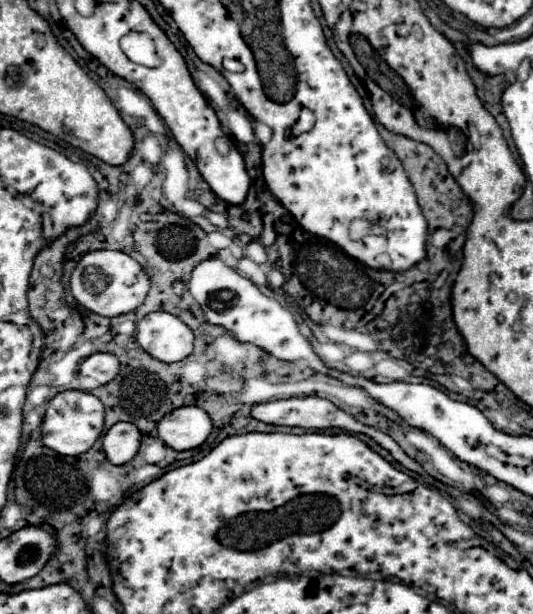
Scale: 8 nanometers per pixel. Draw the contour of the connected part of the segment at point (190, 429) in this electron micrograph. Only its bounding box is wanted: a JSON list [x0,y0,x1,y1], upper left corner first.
[158,405,214,451]

